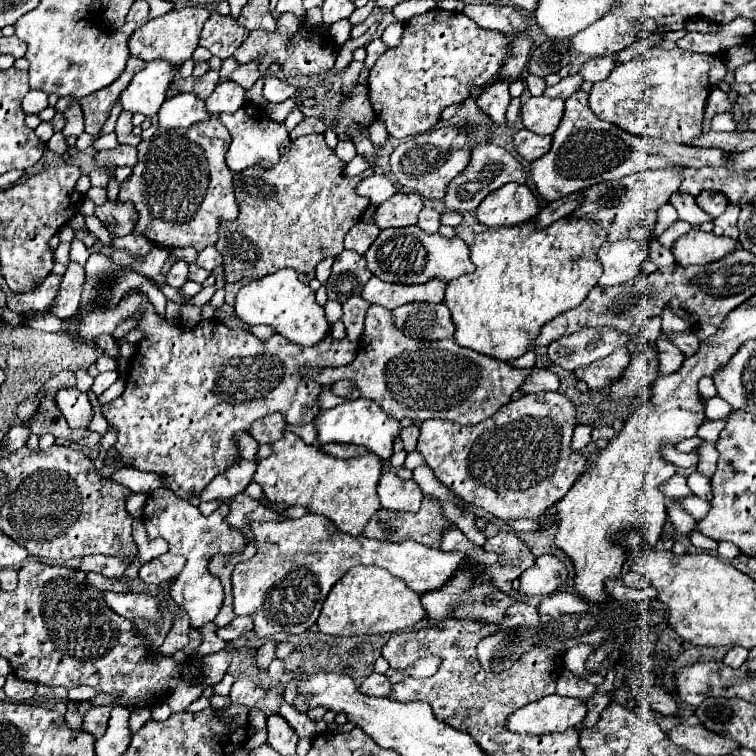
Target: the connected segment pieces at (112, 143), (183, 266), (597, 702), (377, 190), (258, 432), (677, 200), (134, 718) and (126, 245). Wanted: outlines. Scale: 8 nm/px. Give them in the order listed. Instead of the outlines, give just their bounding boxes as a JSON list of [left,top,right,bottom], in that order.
[[95,133,119,151],[167,261,189,287],[583,693,609,727],[355,175,397,205],[249,413,285,443],[669,193,711,225],[129,709,151,733],[113,235,153,257]]

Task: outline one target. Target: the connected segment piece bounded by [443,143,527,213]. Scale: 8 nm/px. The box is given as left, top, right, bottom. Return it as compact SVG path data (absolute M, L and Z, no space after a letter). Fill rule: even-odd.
M495 143L489 145L479 145L477 149L473 149L473 163L469 165L469 169L465 173L461 173L461 177L455 177L449 183L449 193L445 195L443 205L451 211L457 213L465 213L465 211L475 211L477 205L495 189L499 189L503 183L525 183L527 175L523 171L523 165L519 161L515 161L515 157L503 149L497 147Z

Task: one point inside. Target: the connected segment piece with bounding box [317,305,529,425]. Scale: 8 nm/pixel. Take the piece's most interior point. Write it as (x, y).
(417, 379)

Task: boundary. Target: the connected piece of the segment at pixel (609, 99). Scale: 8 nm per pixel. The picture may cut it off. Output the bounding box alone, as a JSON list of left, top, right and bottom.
[589,49,711,143]

